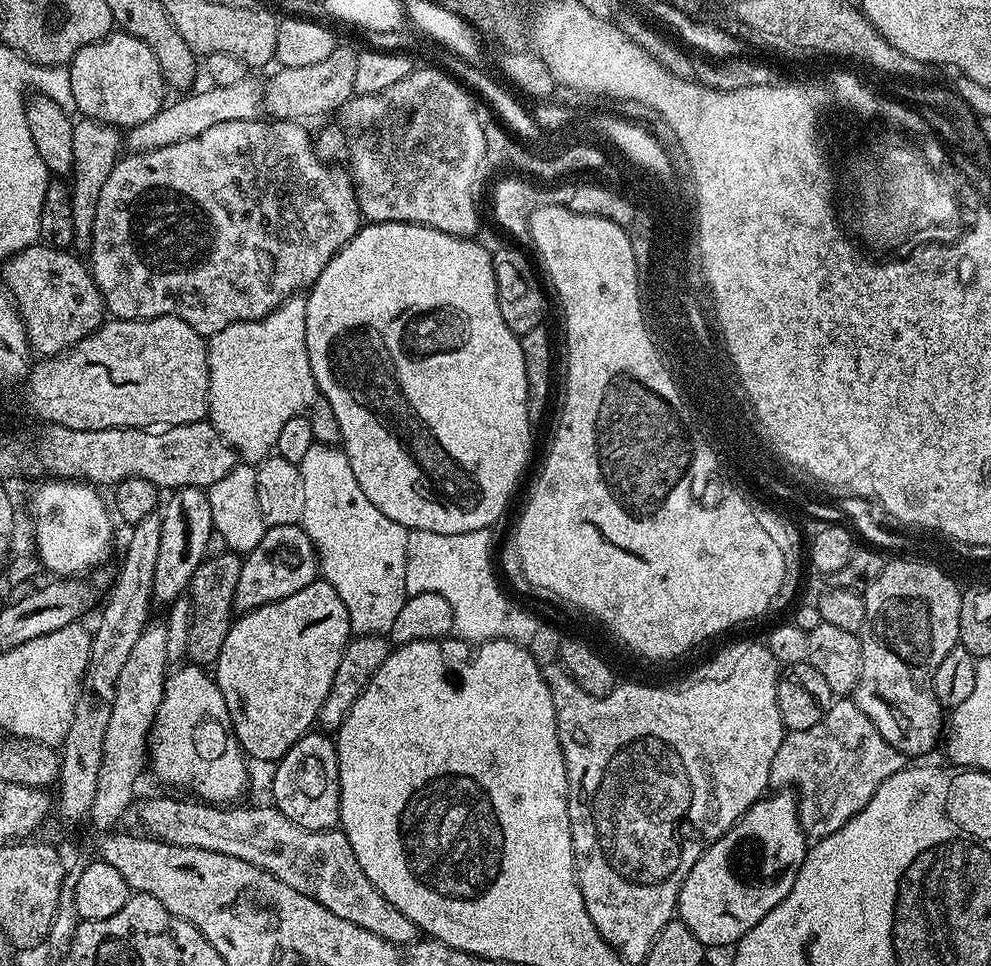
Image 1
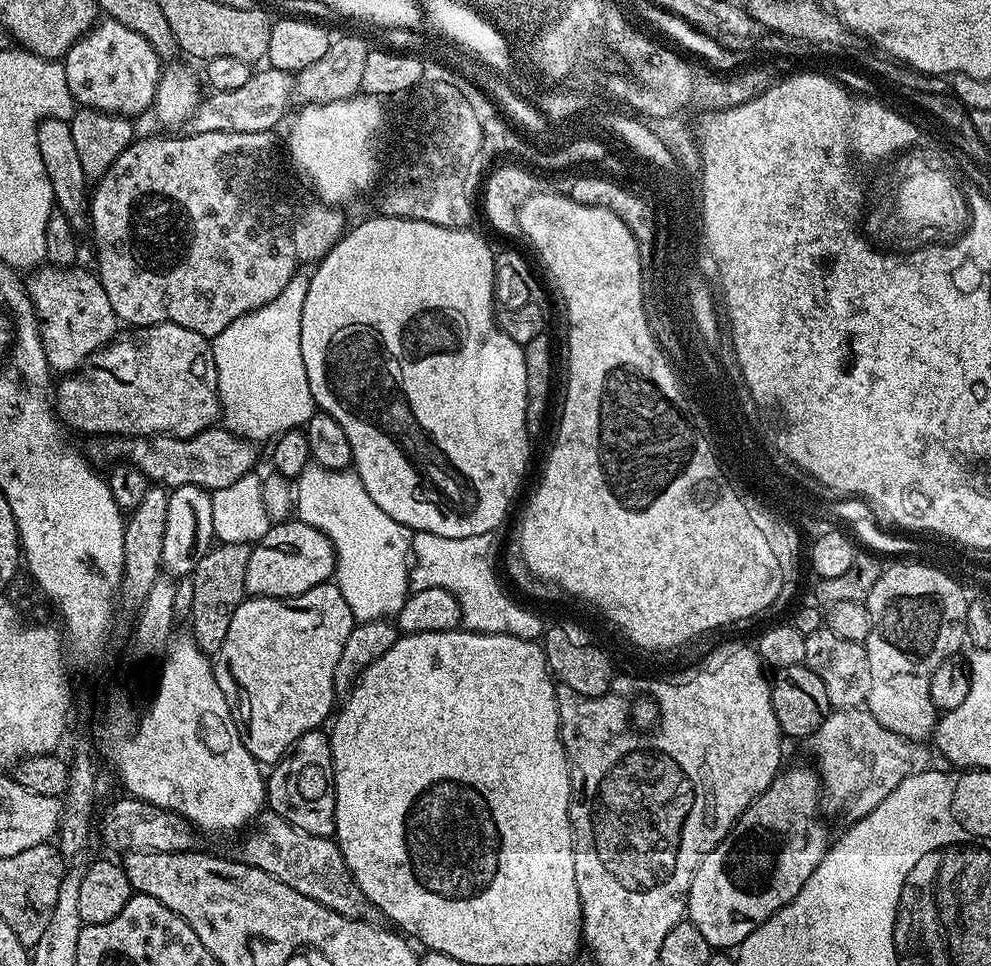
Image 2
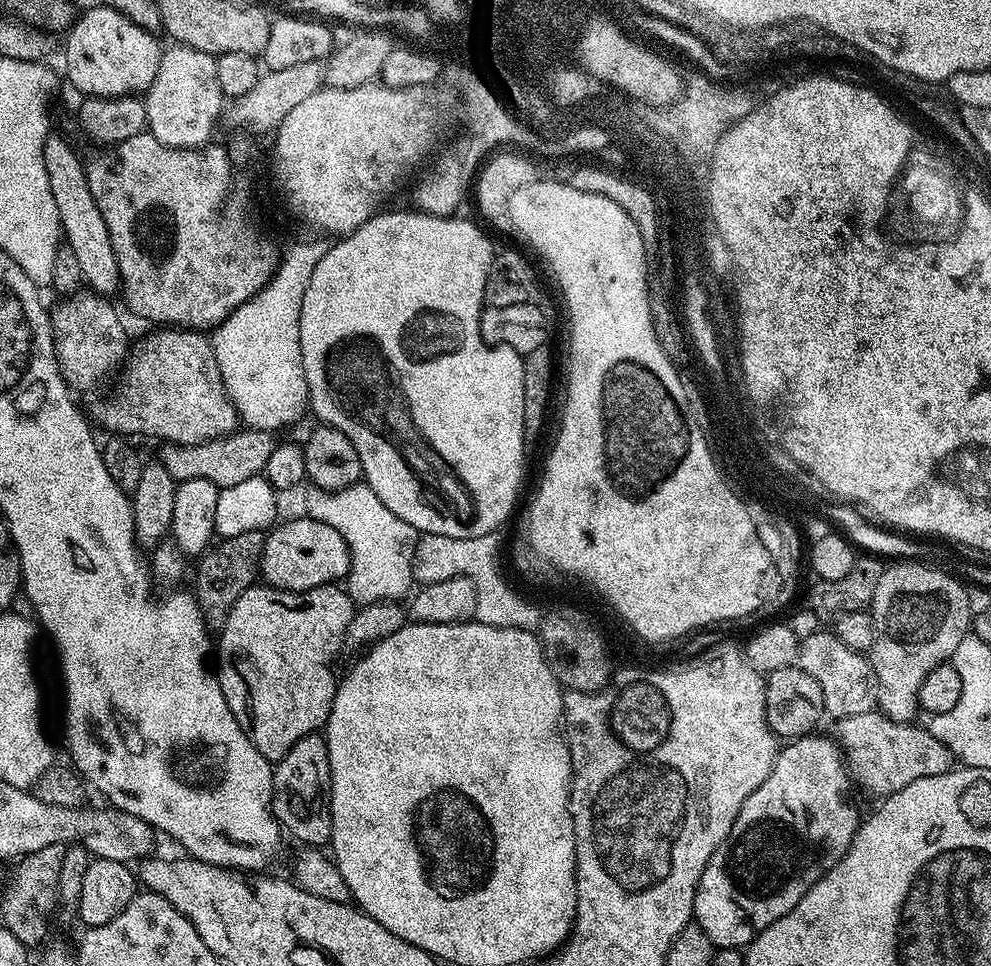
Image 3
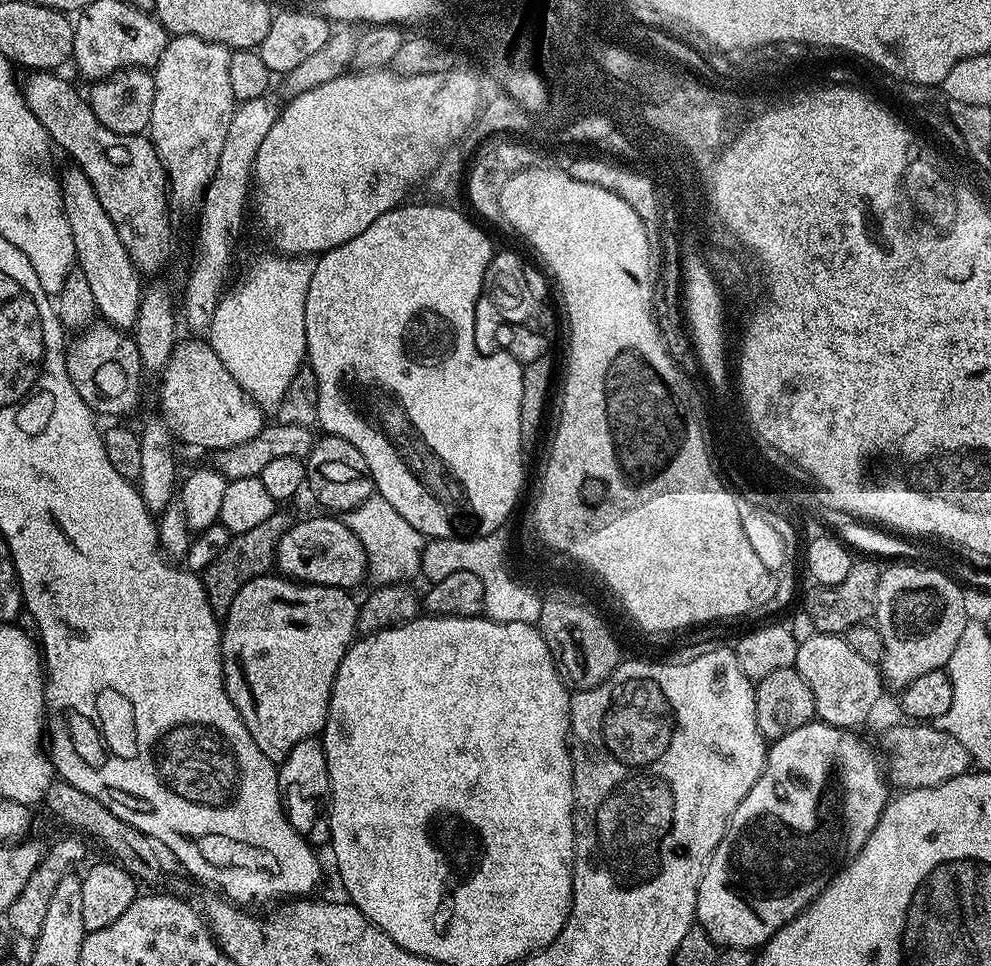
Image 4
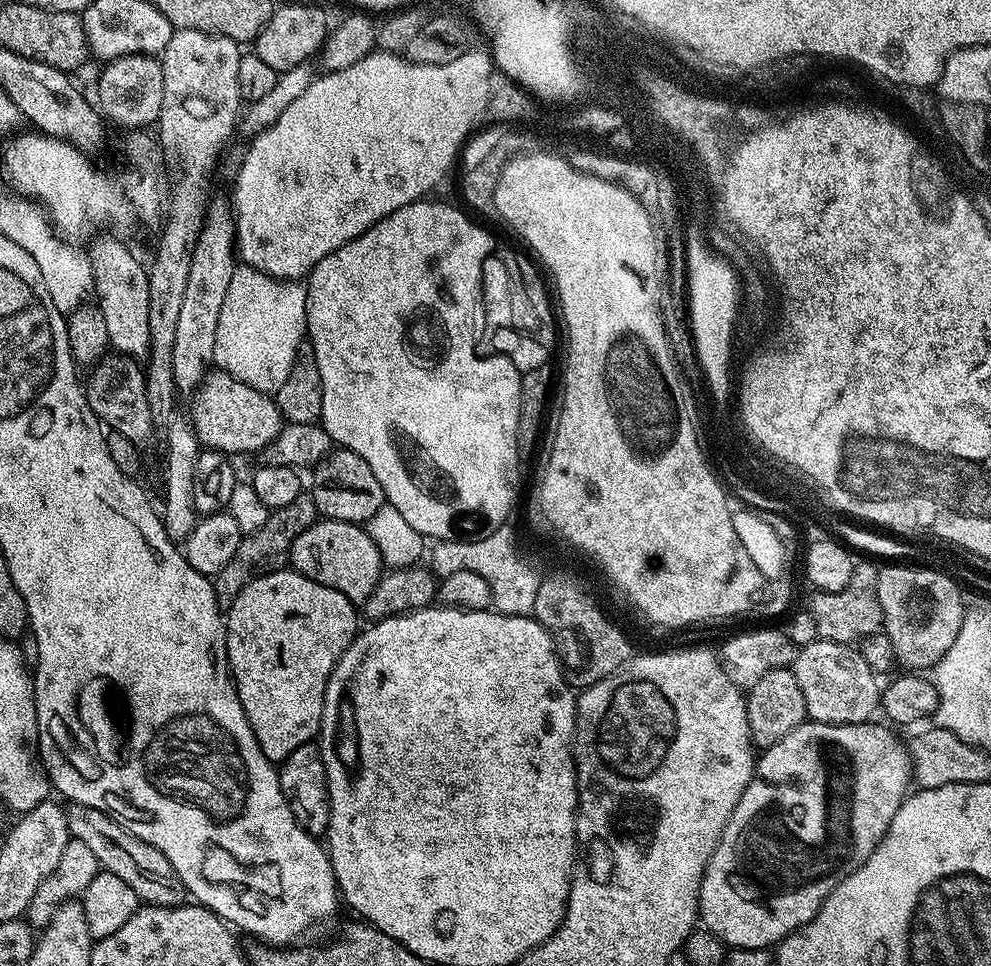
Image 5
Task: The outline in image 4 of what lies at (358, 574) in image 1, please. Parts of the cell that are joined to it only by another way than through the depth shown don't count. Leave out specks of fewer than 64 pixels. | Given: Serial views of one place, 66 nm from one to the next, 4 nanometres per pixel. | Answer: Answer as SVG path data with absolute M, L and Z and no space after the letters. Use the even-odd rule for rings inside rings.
M373 494L370 498L363 500L356 508L347 513L346 523L348 529L358 538L362 544L362 550L368 559L367 575L372 576L372 584L399 584L411 581L412 575L420 572L420 554L424 550L426 538L386 498L379 494Z

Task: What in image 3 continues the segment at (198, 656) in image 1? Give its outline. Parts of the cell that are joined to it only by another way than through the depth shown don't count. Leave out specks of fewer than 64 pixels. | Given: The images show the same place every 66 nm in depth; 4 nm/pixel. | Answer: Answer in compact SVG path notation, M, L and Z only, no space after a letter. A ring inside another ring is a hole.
M258 530L226 537L213 543L208 551L199 557L194 595L209 629L223 628L234 602L238 602L244 591L257 583L264 537L265 533Z

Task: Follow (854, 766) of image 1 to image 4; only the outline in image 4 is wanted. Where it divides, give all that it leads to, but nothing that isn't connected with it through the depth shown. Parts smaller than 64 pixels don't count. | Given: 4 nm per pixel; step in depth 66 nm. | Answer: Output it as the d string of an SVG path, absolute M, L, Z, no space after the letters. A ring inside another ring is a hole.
M904 722L901 728L893 730L888 748L892 751L890 780L900 790L929 788L950 782L950 778L958 778L969 772L974 764L972 755L966 746L962 746L962 742L958 742L958 738L928 722Z

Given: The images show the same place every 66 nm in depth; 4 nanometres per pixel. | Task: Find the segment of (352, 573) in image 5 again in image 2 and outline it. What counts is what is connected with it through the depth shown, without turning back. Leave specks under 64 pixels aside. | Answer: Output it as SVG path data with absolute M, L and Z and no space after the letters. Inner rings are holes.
M287 518L273 523L264 537L251 545L250 563L246 565L245 593L248 596L269 596L270 598L290 598L306 594L319 584L327 584L333 579L336 570L336 551L332 543L314 526L304 524L299 518Z

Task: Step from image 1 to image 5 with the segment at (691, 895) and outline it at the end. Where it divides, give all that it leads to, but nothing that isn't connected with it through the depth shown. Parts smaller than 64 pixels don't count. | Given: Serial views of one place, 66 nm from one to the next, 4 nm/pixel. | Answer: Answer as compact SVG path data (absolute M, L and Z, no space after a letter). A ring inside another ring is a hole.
M805 722L799 724L786 738L774 742L768 748L759 753L756 761L756 774L753 776L750 786L742 794L738 806L734 806L734 814L730 814L728 824L724 827L722 838L714 850L714 854L708 863L708 869L704 871L704 881L700 887L700 910L699 919L703 927L709 928L719 940L723 940L729 949L739 950L741 948L766 948L785 940L792 932L797 932L806 922L818 914L818 910L834 889L854 870L858 870L874 854L876 845L886 834L894 814L898 814L900 803L909 795L910 787L914 777L912 775L912 753L907 743L903 744L891 727L883 728L877 722L867 724L818 724Z

